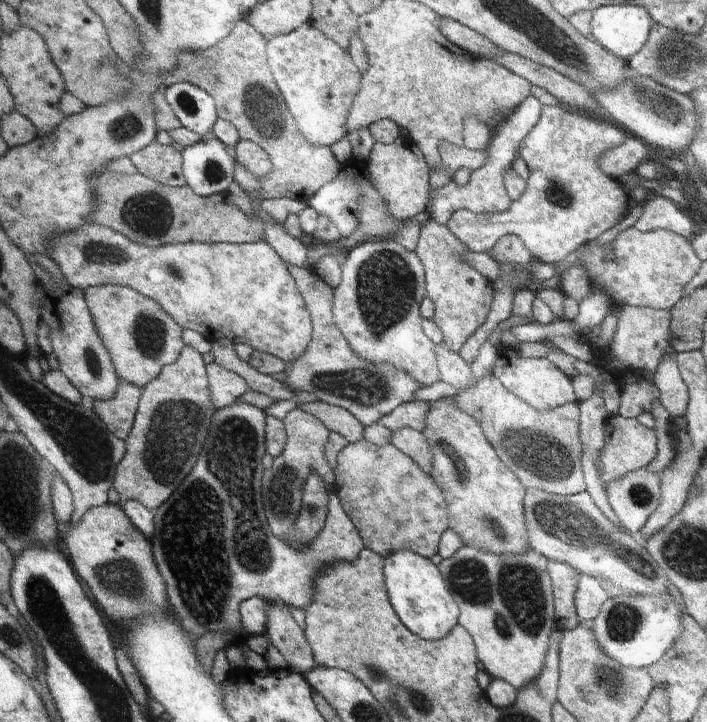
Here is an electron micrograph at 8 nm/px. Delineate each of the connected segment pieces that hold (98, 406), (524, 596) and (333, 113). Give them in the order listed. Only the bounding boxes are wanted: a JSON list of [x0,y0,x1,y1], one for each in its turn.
[[89,378,142,441],[437,545,556,692],[267,22,361,146]]

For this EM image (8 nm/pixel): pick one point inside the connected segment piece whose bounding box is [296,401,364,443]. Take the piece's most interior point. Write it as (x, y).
(336, 419)

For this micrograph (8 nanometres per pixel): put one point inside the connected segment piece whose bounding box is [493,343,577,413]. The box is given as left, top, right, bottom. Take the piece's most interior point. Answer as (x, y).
(536, 381)

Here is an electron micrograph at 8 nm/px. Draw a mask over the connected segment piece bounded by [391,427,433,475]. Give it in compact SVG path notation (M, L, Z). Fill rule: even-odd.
M402 427L391 433L391 443L409 456L426 473L433 471L433 456L423 432Z

